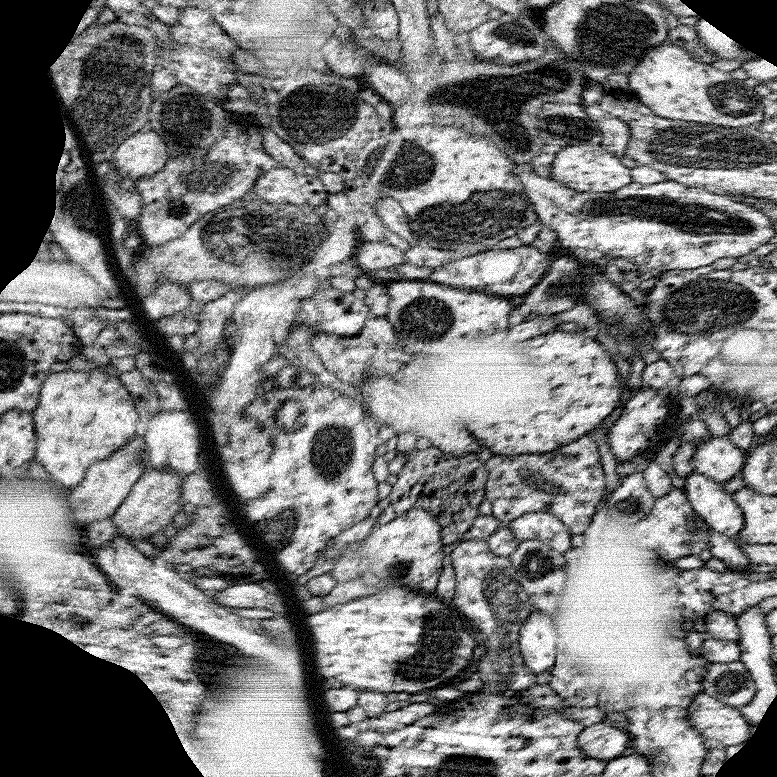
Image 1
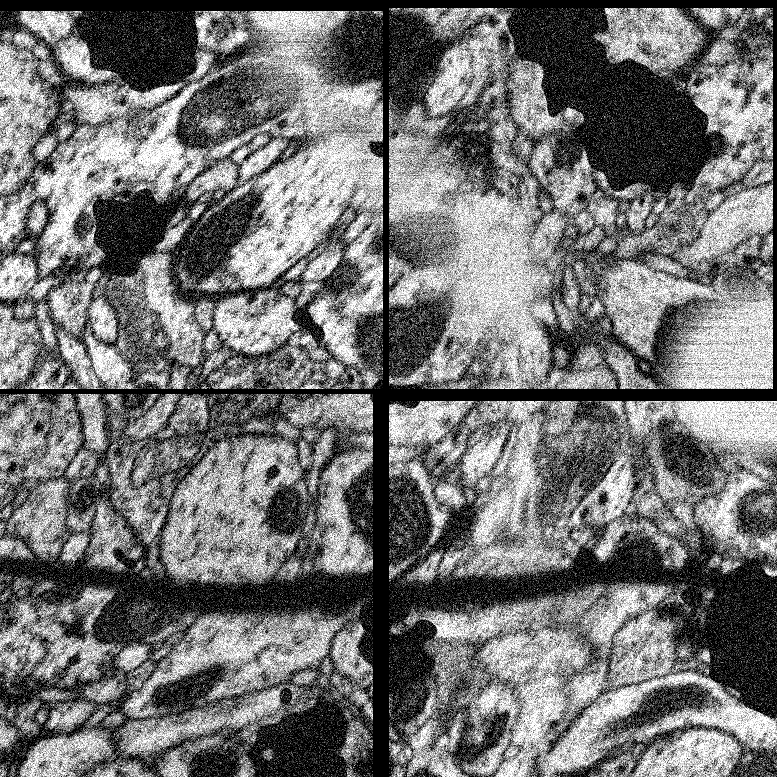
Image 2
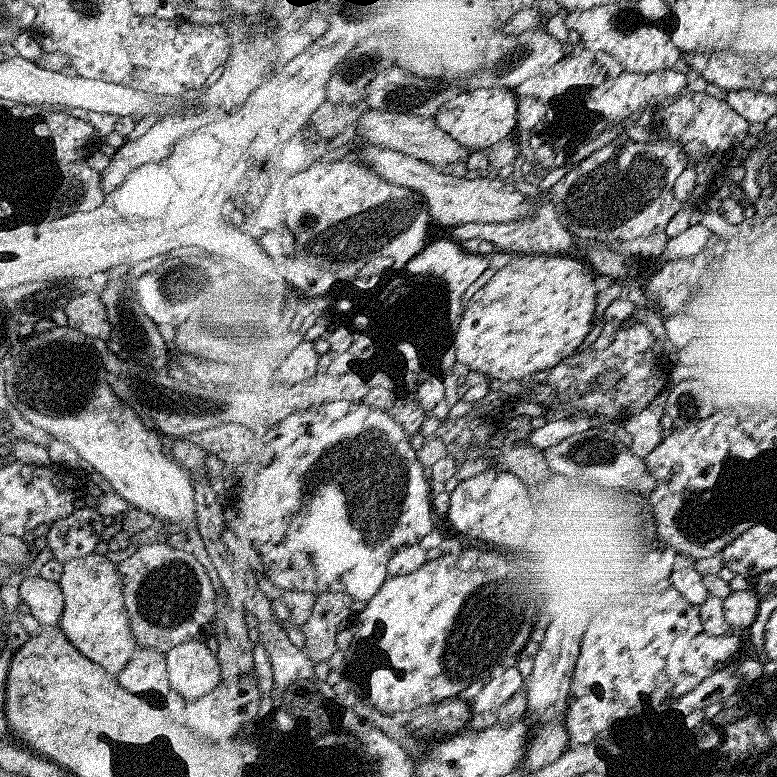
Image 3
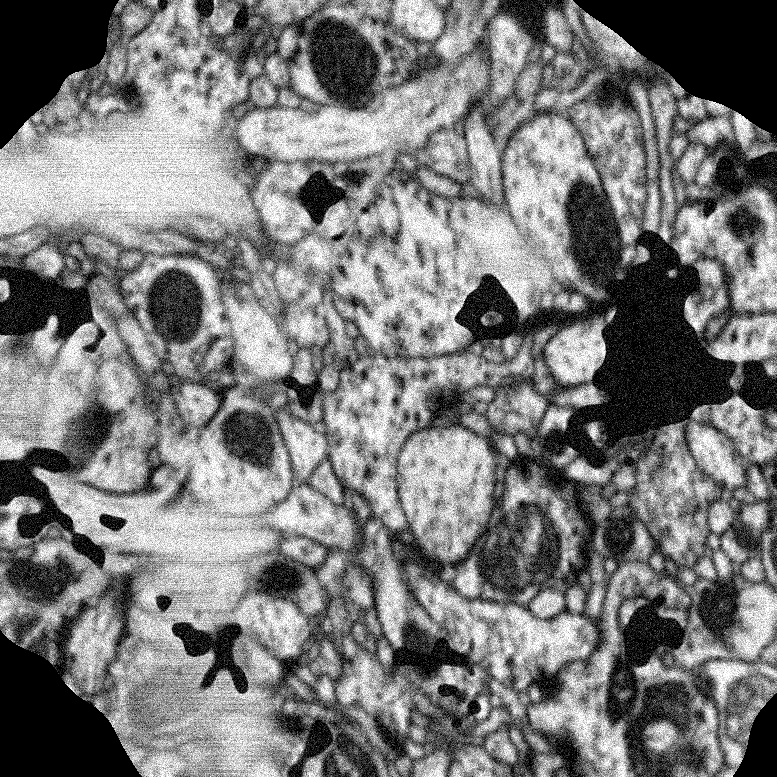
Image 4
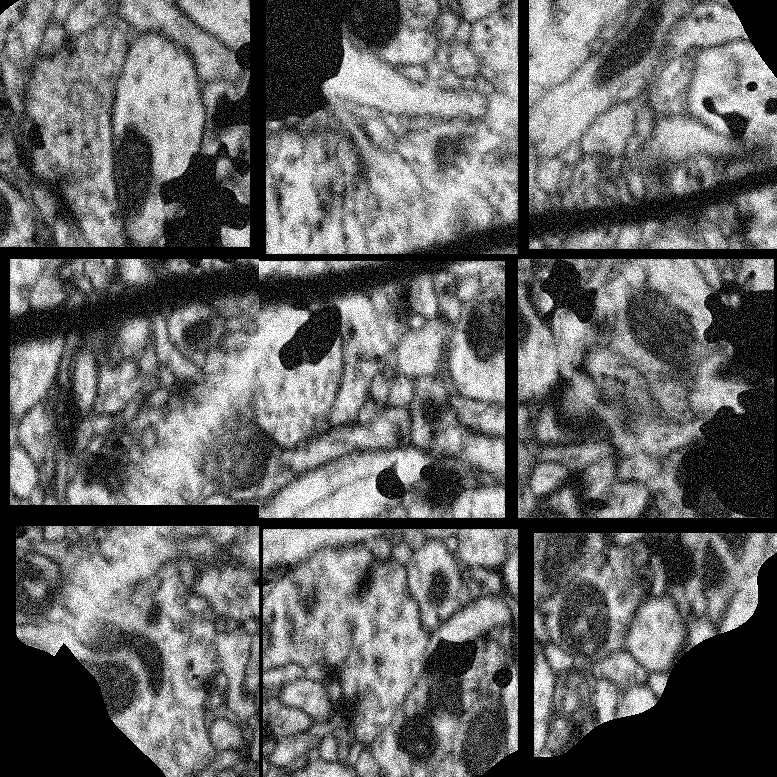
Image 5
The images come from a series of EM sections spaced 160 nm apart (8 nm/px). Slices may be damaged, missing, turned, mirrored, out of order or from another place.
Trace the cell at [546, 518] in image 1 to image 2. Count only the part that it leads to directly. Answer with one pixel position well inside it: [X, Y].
[161, 411]

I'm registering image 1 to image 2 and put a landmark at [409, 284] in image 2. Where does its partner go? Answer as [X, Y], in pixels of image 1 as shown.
[304, 507]

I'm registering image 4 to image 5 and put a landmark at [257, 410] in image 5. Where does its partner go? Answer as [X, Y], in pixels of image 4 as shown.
[498, 523]

